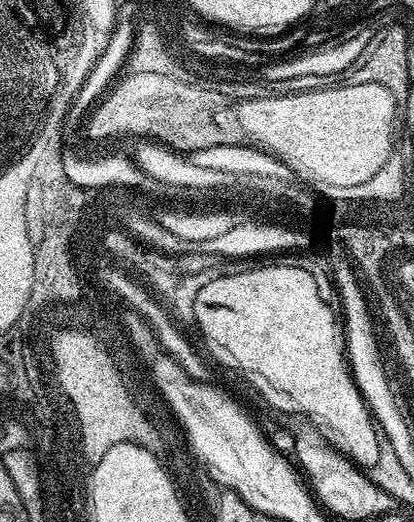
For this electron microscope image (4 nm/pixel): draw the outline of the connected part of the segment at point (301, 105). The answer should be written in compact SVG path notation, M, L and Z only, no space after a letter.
M357 84L335 86L332 90L312 88L303 94L285 96L263 96L259 102L250 102L245 107L245 124L253 128L253 133L268 142L263 150L270 152L291 165L299 174L308 174L325 185L349 186L362 184L372 175L376 167L385 164L393 154L391 125L395 122L397 99L381 84Z

